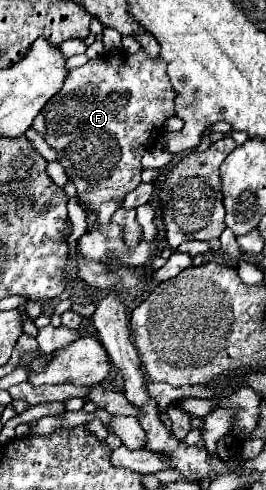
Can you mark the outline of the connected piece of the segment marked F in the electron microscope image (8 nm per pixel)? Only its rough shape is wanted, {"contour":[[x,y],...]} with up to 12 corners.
{"contour":[[164,58],[70,70],[32,128],[88,232],[142,182],[174,116]]}

